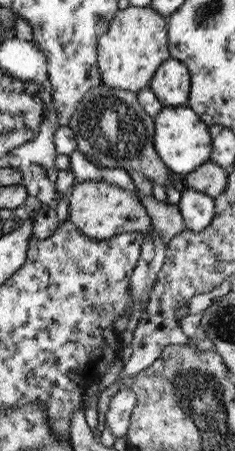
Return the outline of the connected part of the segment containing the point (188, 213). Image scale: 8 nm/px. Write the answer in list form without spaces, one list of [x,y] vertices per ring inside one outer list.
[[[180,186],[181,200],[179,210],[188,230],[203,232],[207,230],[217,216],[216,200],[201,191]]]

